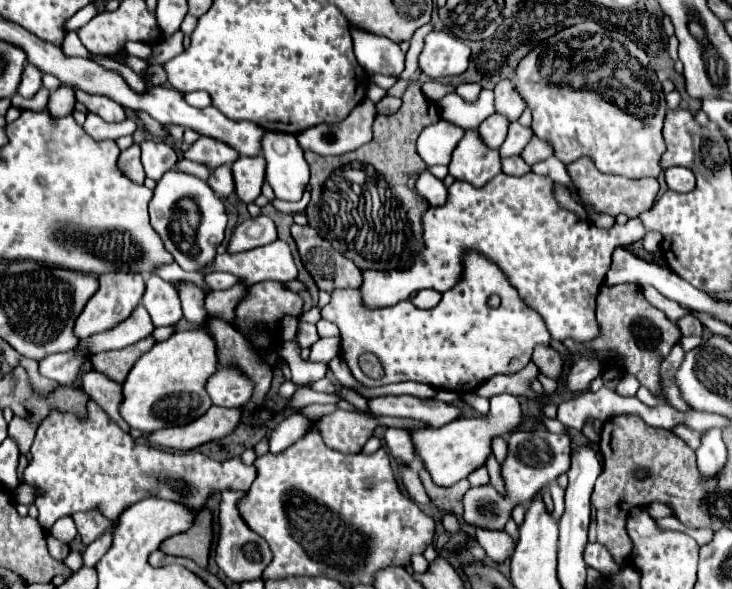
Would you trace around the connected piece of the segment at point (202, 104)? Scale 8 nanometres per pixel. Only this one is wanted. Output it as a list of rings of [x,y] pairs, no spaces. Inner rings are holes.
[[[198,90],[198,92],[188,92],[184,94],[184,100],[190,104],[190,106],[196,106],[196,108],[206,108],[212,104],[210,100],[210,94],[204,92],[204,90]]]

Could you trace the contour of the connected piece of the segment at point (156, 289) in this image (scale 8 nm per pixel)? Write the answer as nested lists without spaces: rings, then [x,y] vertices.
[[[156,274],[146,280],[142,306],[148,310],[156,326],[172,326],[178,324],[178,320],[182,318],[182,308],[174,284],[164,282]]]

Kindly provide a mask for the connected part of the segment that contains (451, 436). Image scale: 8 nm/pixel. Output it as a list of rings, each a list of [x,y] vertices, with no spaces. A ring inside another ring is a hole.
[[[498,394],[489,399],[489,404],[490,412],[486,416],[458,418],[440,428],[424,428],[418,432],[412,432],[416,452],[422,458],[422,462],[426,464],[432,480],[438,486],[456,484],[458,480],[466,478],[476,468],[486,466],[486,460],[492,454],[492,440],[496,436],[510,434],[524,422],[524,414],[522,414],[522,408],[520,408],[520,402],[516,396]]]

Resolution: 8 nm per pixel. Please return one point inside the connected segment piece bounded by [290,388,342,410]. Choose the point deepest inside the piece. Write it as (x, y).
(303, 397)

